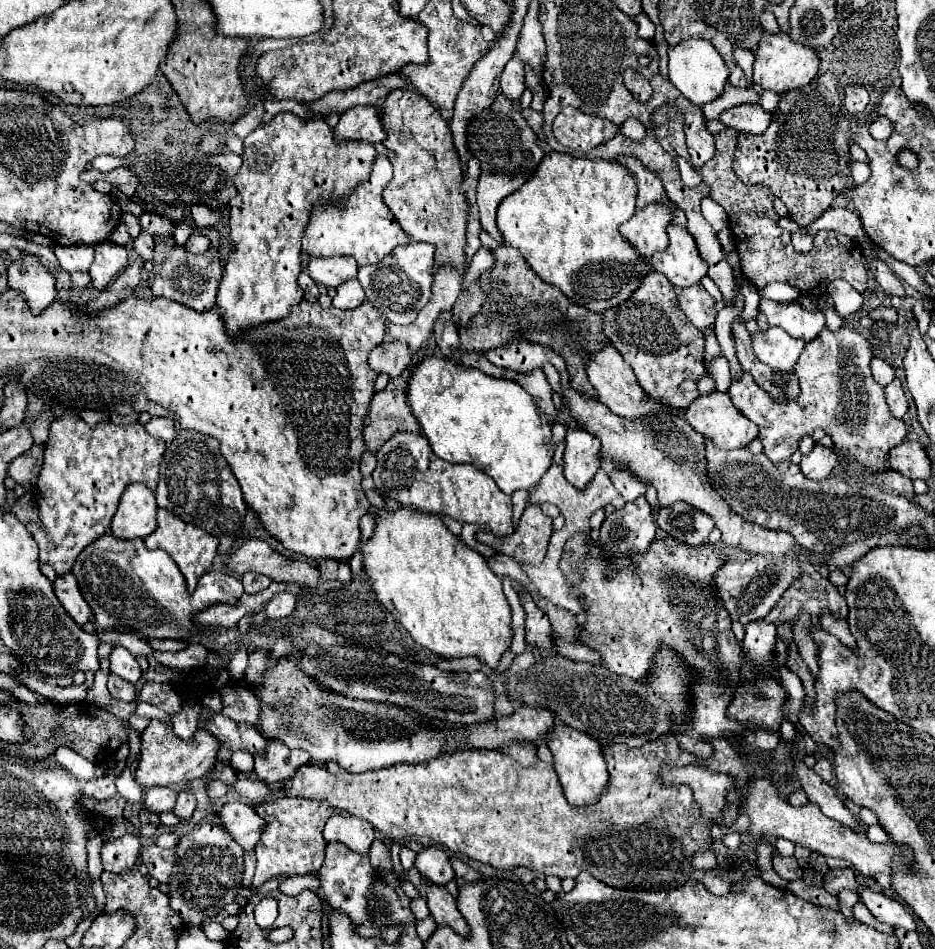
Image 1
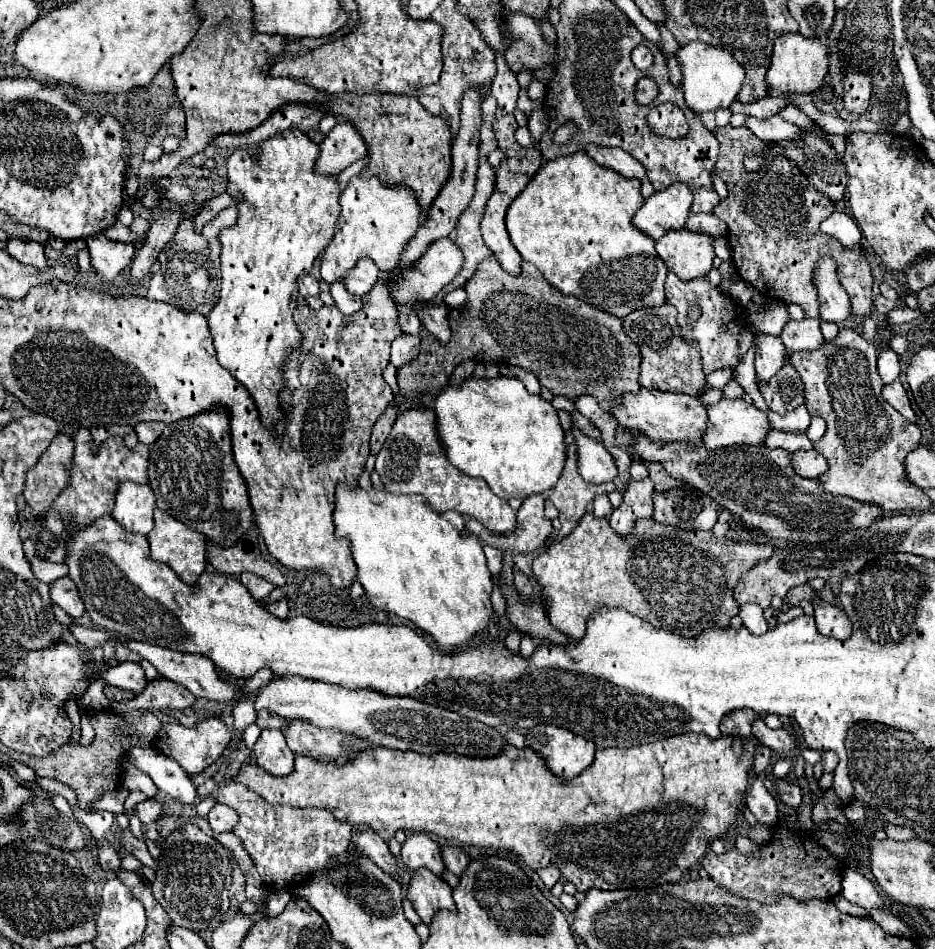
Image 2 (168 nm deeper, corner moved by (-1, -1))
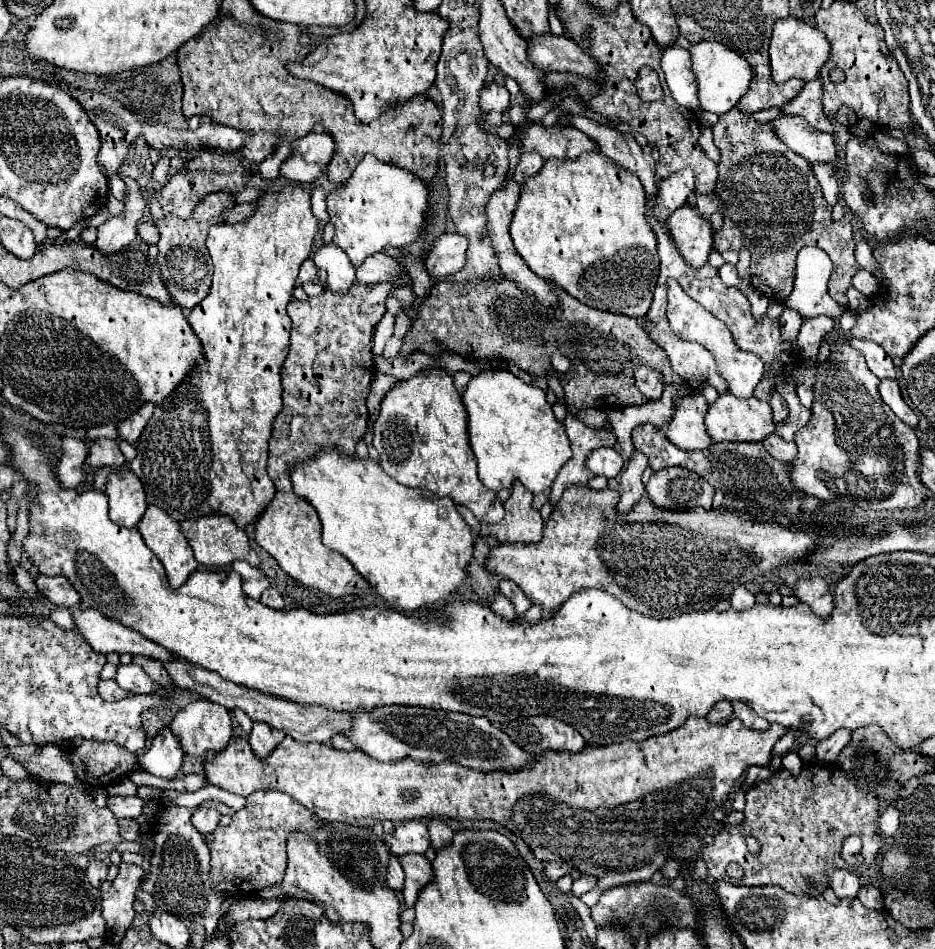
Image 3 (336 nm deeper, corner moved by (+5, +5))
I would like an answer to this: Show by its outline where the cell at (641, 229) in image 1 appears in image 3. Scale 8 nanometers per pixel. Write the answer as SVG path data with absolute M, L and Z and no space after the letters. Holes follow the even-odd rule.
M682 169L658 181L658 193L654 197L654 207L652 207L654 219L664 223L666 217L674 213L674 209L686 205L686 199L690 197L692 191L694 191L694 173L690 169Z

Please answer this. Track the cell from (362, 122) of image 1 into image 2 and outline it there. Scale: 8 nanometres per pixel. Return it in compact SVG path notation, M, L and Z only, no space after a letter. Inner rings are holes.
M336 123L336 127L320 143L320 155L316 159L316 173L320 175L338 175L350 163L366 155L364 139L356 135L352 123Z

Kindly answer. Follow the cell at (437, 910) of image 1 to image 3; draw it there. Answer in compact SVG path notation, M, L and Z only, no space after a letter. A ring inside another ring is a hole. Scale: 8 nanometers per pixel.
M402 855L400 857L400 865L406 873L406 881L404 881L404 889L402 889L402 897L404 897L404 905L406 907L414 907L420 891L434 881L434 873L432 873L432 865L424 855Z

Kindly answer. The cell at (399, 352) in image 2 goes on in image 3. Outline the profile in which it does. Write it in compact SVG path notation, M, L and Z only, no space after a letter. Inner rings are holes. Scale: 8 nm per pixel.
M406 313L396 315L396 329L394 329L394 337L404 339L404 337L406 337L406 333L410 331L410 327L412 327L412 319L410 319Z

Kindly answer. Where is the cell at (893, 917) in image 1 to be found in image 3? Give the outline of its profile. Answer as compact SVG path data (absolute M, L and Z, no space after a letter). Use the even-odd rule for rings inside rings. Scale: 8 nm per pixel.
M832 869L830 871L830 887L834 889L834 893L844 899L854 899L858 897L858 891L860 891L860 877L850 873L850 871L842 871L842 869Z

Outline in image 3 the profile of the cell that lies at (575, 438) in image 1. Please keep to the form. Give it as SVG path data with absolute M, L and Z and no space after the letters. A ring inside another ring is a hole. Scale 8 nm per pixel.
M598 447L594 449L588 459L586 459L586 469L592 471L594 475L604 475L604 477L616 477L624 465L624 457L612 449L612 447Z

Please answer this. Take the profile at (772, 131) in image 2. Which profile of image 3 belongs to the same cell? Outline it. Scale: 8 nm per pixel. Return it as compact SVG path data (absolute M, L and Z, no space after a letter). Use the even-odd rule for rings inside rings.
M784 115L776 117L770 121L774 127L774 133L798 155L808 159L810 163L824 161L824 163L834 163L838 147L832 139L832 135L816 131L814 127L808 125L806 119L798 115Z

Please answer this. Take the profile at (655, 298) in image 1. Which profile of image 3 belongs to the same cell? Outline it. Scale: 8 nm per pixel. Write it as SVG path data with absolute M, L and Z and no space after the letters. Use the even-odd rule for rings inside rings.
M640 367L640 369L636 369L634 377L636 377L636 387L640 389L640 393L646 399L650 399L650 401L660 399L662 389L664 389L664 381L658 371L654 371L650 367Z

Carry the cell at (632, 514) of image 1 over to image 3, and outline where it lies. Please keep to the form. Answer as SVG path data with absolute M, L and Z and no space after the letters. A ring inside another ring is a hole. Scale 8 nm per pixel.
M636 451L632 461L626 463L626 469L620 473L620 485L618 485L618 489L620 489L622 495L620 495L620 501L616 505L616 509L620 513L630 511L642 499L642 495L646 493L644 485L642 485L642 471L644 471L646 465L648 465L646 463L646 455Z

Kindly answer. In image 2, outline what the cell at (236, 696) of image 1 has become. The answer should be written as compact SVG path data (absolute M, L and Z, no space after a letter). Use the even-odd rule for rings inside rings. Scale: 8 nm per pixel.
M260 709L260 711L258 711L256 725L258 725L260 729L284 729L284 727L288 725L288 721L282 719L280 715L268 711L268 709Z

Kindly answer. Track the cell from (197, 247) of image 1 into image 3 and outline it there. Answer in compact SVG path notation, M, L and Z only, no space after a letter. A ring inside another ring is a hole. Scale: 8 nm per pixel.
M242 203L242 205L234 205L230 209L226 209L226 213L222 213L222 219L226 223L236 223L236 221L242 221L246 219L250 213L254 211L254 207L250 203Z

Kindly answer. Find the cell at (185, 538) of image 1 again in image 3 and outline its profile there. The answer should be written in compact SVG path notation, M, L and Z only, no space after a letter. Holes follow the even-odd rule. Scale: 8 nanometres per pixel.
M148 505L136 529L140 531L146 547L162 561L172 587L180 587L190 573L196 571L198 563L180 529L180 523L174 521L166 511Z

